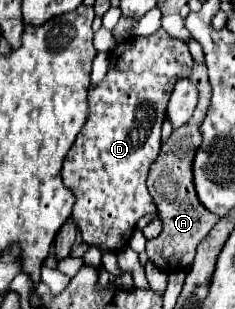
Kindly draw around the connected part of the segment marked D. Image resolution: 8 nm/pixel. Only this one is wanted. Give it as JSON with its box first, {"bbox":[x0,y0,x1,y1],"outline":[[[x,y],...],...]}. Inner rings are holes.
{"bbox":[62,28,194,252],"outline":[[[162,28],[152,36],[136,36],[116,46],[110,52],[110,68],[106,78],[98,86],[90,86],[88,108],[90,116],[80,130],[76,142],[66,154],[62,166],[62,180],[76,194],[76,206],[72,218],[80,228],[82,240],[88,246],[102,246],[118,252],[124,248],[136,228],[136,222],[146,214],[156,214],[156,204],[146,188],[146,178],[152,162],[160,152],[160,128],[166,118],[168,98],[180,78],[190,78],[194,58],[188,44],[168,36]]]}

